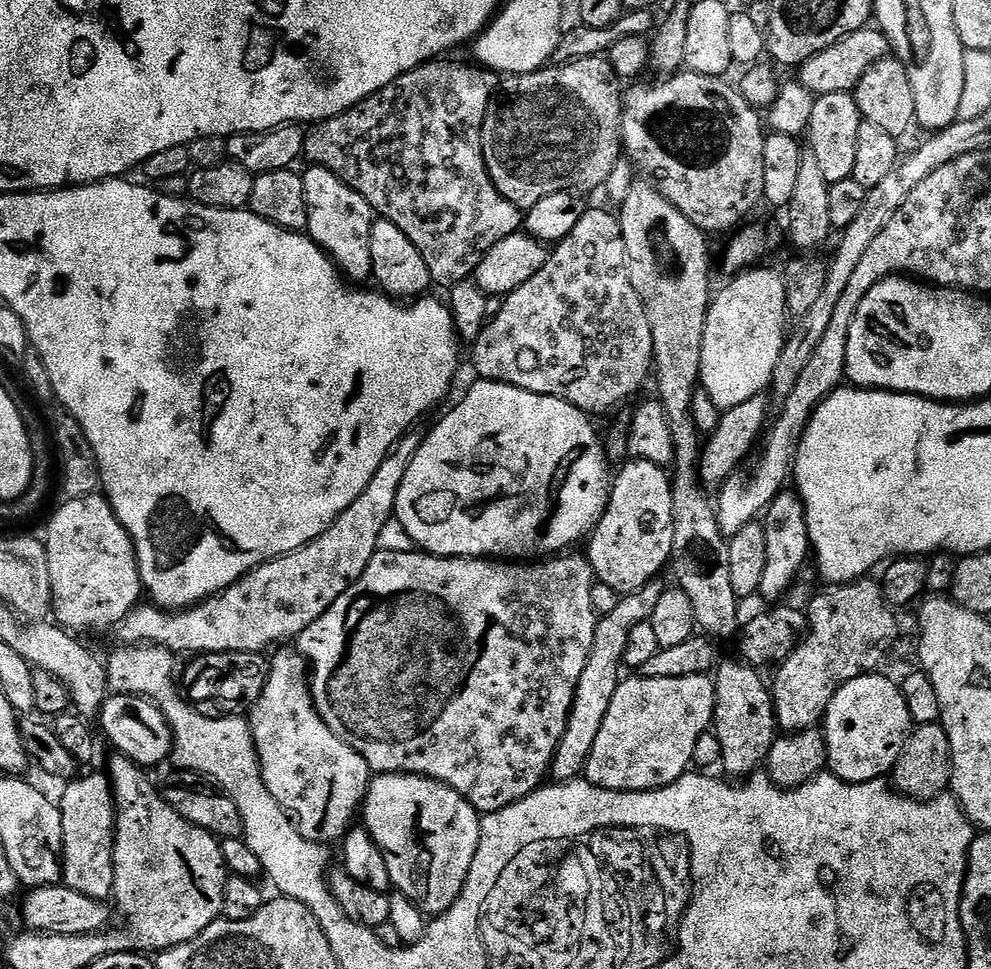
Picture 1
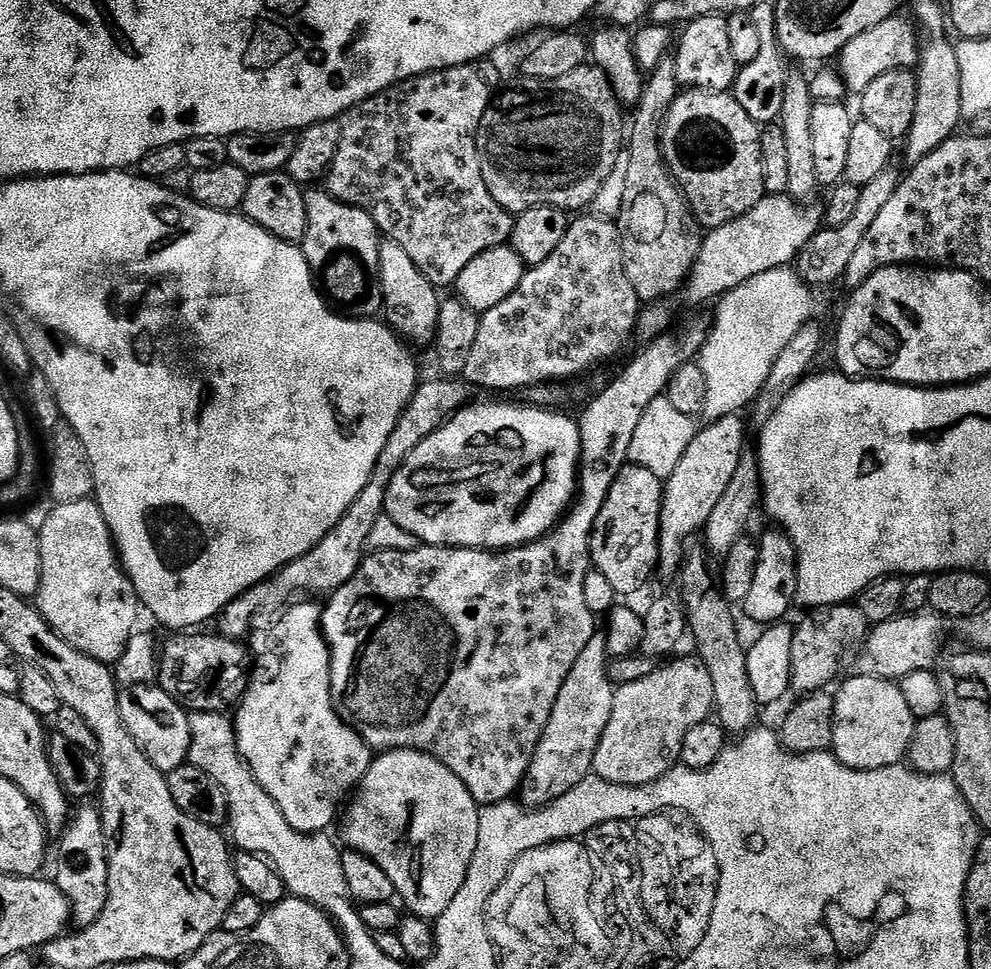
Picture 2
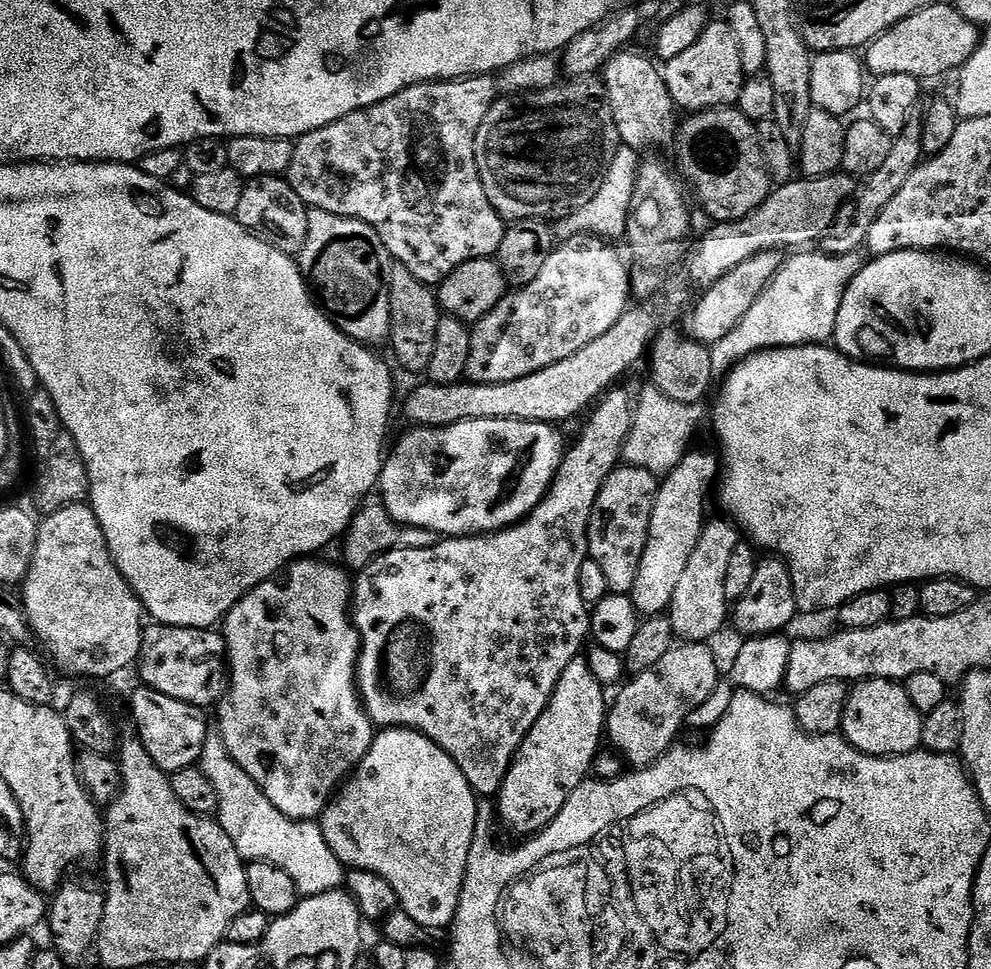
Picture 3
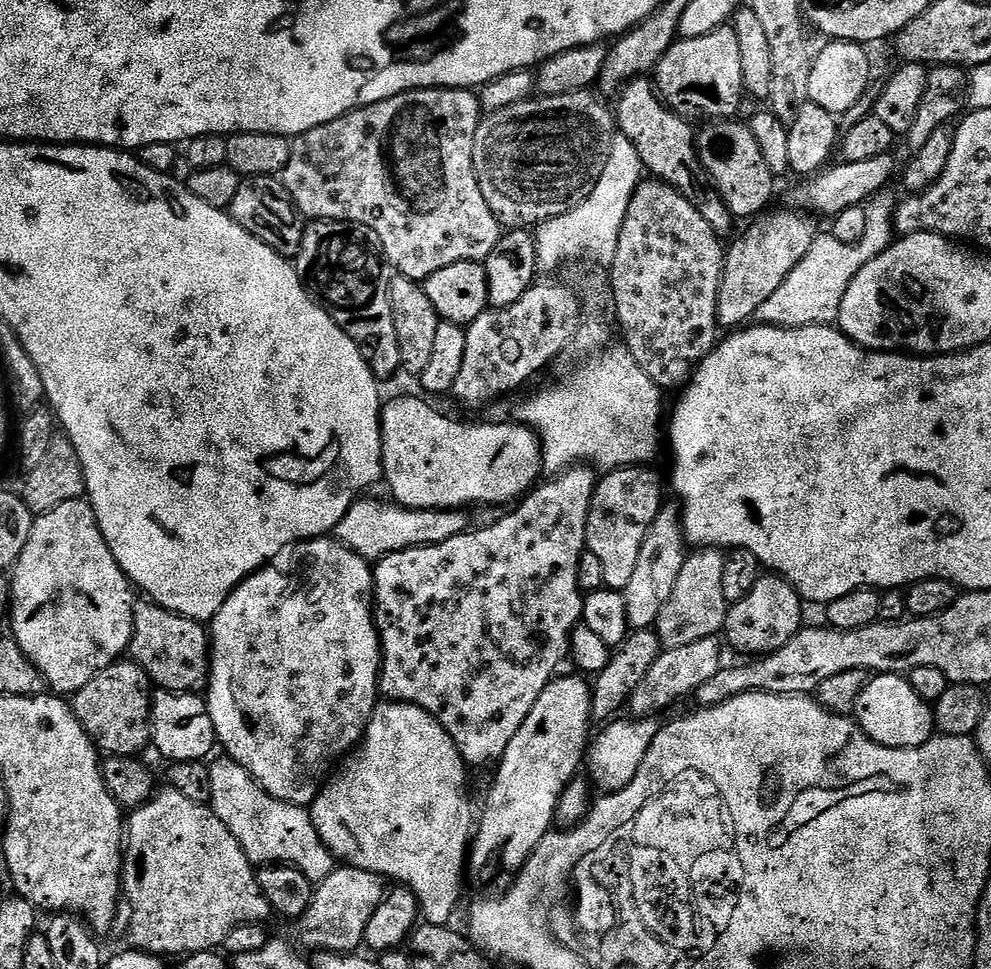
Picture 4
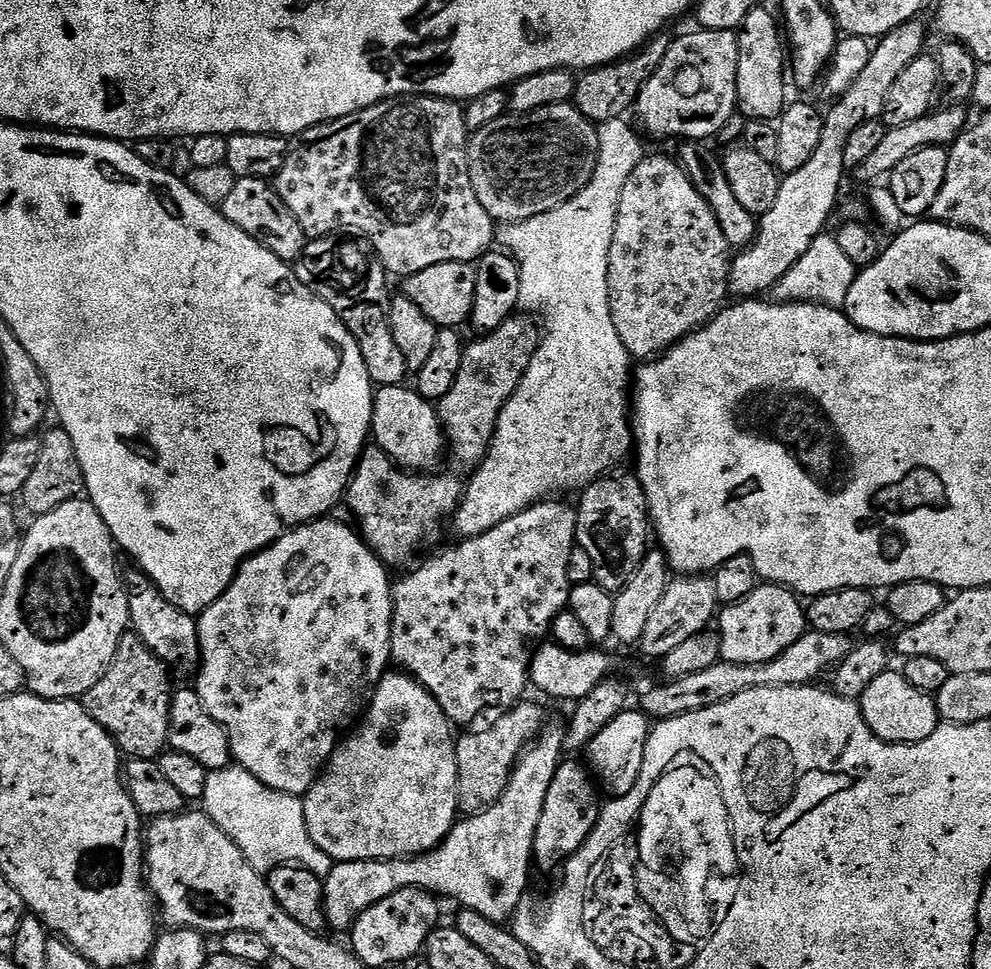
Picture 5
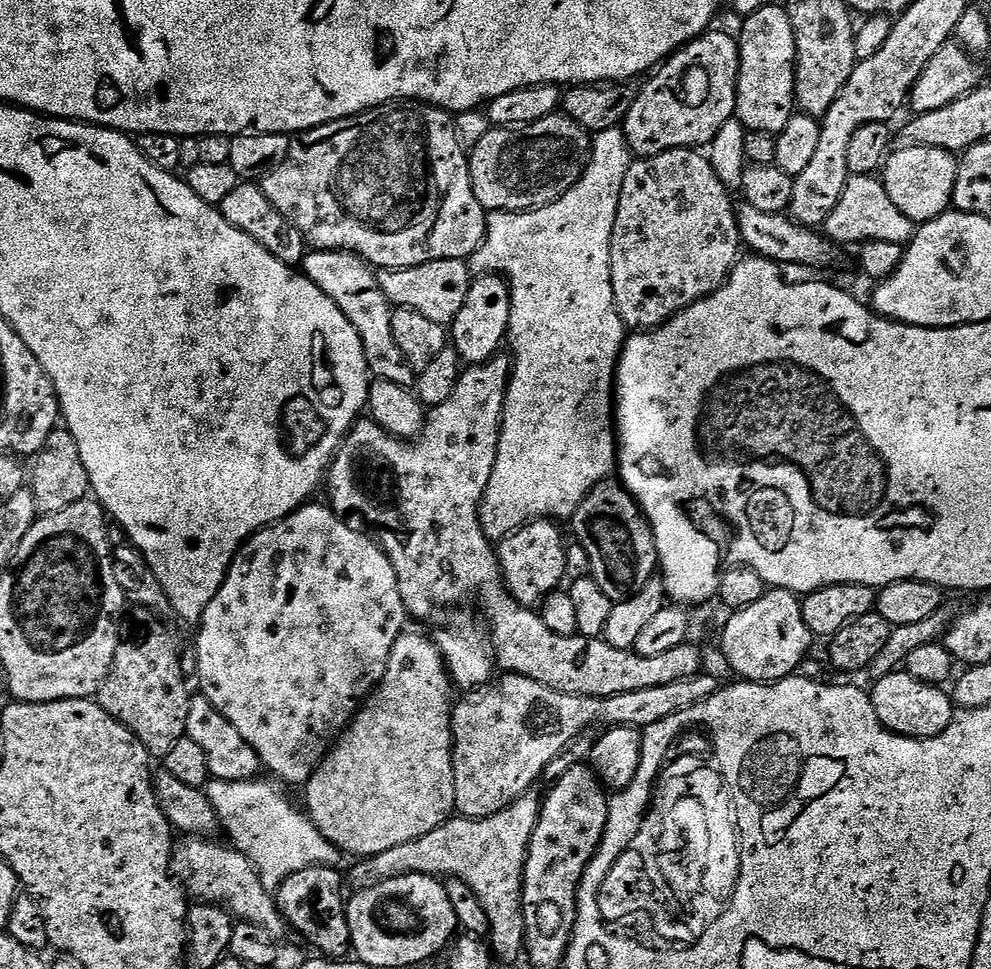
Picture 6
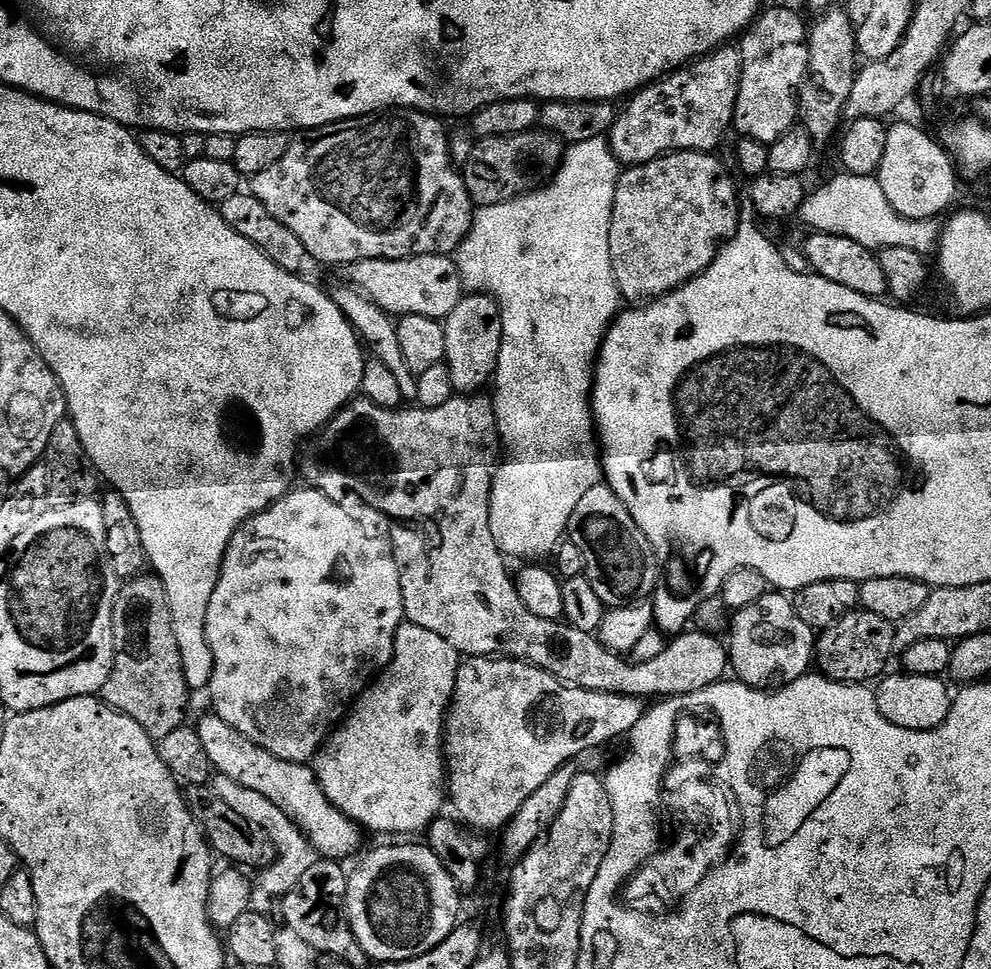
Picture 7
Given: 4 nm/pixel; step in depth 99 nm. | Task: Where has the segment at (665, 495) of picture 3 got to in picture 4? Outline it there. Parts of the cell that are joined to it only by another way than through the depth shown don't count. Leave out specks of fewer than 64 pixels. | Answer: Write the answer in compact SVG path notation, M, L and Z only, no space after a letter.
M661 507L654 522L650 522L650 530L646 530L646 542L642 542L634 574L622 589L629 629L652 628L655 625L658 614L662 614L662 606L666 606L674 585L678 583L678 574L682 574L685 555L686 541L681 509Z

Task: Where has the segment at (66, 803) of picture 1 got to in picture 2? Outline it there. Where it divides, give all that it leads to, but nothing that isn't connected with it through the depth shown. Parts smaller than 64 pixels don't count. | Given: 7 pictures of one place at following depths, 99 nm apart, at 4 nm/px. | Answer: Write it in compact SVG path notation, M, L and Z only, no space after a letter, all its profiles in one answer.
M84 802L80 809L73 811L70 816L71 823L65 827L60 840L60 861L56 864L56 876L54 882L58 890L68 899L68 905L72 907L71 923L77 929L90 926L106 910L108 901L108 847L106 846L106 834L100 821L100 809L95 803Z

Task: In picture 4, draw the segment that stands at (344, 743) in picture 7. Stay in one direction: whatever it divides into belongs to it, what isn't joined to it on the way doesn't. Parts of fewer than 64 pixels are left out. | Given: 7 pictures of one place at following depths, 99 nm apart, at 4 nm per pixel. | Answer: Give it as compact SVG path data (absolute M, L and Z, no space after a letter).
M380 702L377 703L372 716L368 719L368 729L364 732L364 739L347 756L343 757L340 766L341 768L328 781L326 781L327 779L323 781L316 800L310 805L314 830L318 830L322 842L332 851L333 857L347 867L373 872L384 877L385 881L395 882L397 885L411 890L418 901L419 915L427 923L447 925L451 921L448 919L456 912L456 903L460 900L460 878L466 874L466 851L469 849L470 841L474 835L474 812L472 816L472 804L468 801L469 769L460 756L454 738L450 738L450 734L446 734L442 725L416 704Z

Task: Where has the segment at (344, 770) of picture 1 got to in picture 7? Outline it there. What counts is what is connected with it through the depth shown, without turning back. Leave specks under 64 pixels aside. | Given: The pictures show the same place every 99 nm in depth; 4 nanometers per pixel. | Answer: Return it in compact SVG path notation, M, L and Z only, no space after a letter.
M300 486L295 490L283 496L277 504L271 504L264 512L259 512L252 517L247 524L244 524L236 532L235 540L230 542L228 553L224 556L224 565L220 571L218 578L218 586L214 590L214 598L210 598L210 610L206 614L206 638L210 650L214 654L214 674L212 675L212 683L210 685L210 693L212 692L212 704L215 715L222 718L222 722L226 722L230 726L234 726L234 730L238 730L238 734L242 734L246 738L250 738L250 742L254 742L258 746L262 746L262 750L270 750L270 754L274 754L278 758L282 758L286 762L294 762L295 764L308 764L315 761L317 752L324 746L324 741L332 735L334 729L348 715L356 700L368 689L369 684L373 683L379 677L380 673L388 667L388 663L392 660L394 654L394 642L396 641L396 631L400 629L401 624L405 623L404 615L404 599L402 598L402 582L398 574L398 566L396 559L392 557L392 546L387 539L375 540L372 536L367 536L364 533L364 528L347 512L347 507L344 504L334 502L330 498L326 498L326 494L322 494L316 488L311 486Z

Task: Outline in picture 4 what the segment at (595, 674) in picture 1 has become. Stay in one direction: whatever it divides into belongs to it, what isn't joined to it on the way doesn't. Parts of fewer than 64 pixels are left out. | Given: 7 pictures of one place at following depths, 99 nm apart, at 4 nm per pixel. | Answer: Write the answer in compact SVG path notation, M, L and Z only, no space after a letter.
M557 675L552 683L538 694L538 702L534 702L534 710L526 714L526 722L510 738L510 746L506 746L503 756L498 761L500 769L496 772L496 781L488 792L488 801L484 804L484 813L479 813L478 823L470 841L470 855L466 860L469 873L480 880L492 880L503 872L516 874L530 858L531 852L548 835L556 818L556 807L562 790L571 780L577 779L585 763L585 753L589 748L590 733L588 724L592 720L592 689L583 675Z

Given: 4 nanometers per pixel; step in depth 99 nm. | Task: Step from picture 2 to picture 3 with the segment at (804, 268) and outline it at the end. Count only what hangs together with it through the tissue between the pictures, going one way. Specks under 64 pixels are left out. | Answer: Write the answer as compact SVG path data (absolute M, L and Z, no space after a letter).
M914 114L910 118L910 122L906 122L906 127L902 130L902 134L892 137L892 145L890 146L890 155L882 162L882 166L878 166L878 170L874 170L870 175L863 177L862 183L859 185L858 191L854 196L854 222L850 222L850 226L839 229L835 234L828 234L819 241L819 251L825 252L827 256L846 255L861 249L867 241L870 234L870 226L874 226L874 218L878 218L878 214L882 214L882 210L886 210L898 190L902 190L902 186L906 186L906 178L910 178L910 174L914 174L914 170L925 159L926 153L922 146L922 134L924 133L924 116Z

